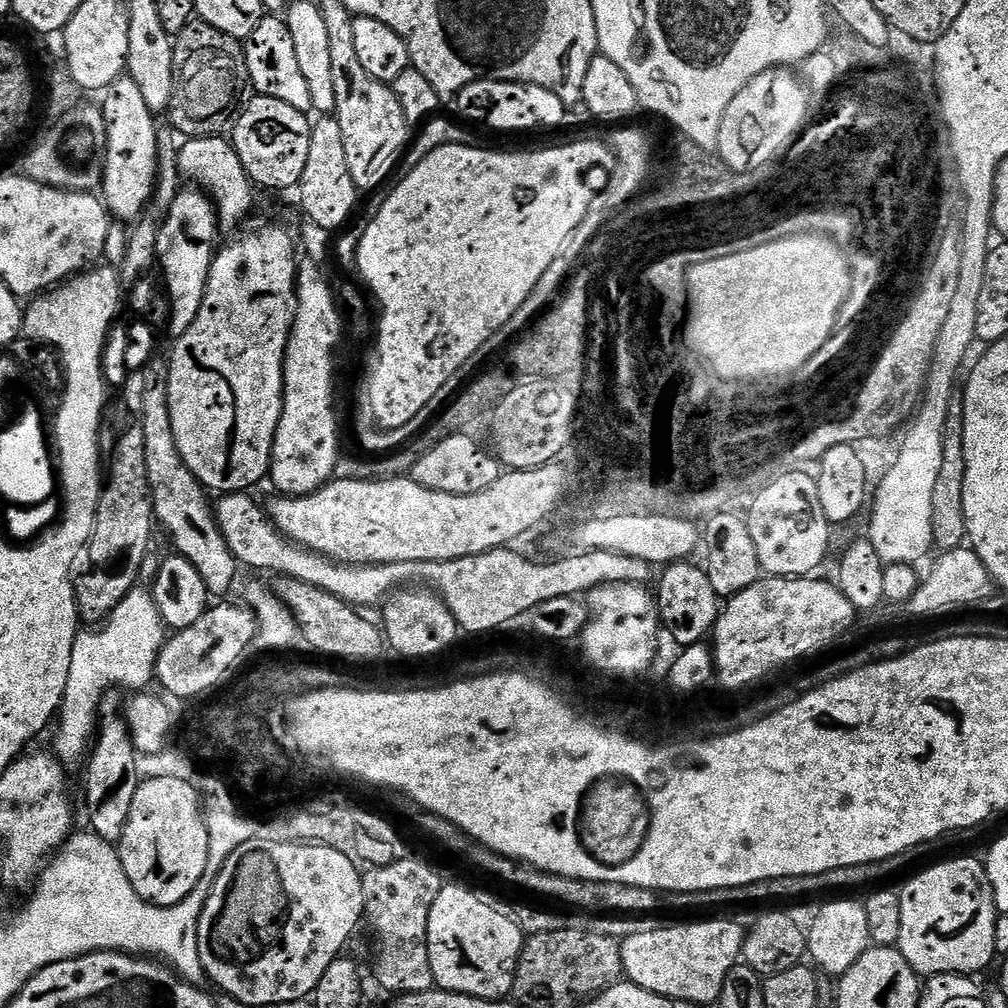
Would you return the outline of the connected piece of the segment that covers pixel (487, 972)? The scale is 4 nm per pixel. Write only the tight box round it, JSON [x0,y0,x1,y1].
[428,884,526,1000]

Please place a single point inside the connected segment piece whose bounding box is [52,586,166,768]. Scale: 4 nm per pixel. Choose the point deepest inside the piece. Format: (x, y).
(125, 649)

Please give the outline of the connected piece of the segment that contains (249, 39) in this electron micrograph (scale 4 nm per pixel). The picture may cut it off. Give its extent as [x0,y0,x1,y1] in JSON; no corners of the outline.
[243,15,313,114]

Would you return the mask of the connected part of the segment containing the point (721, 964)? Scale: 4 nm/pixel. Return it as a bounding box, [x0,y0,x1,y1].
[622,920,745,1005]

